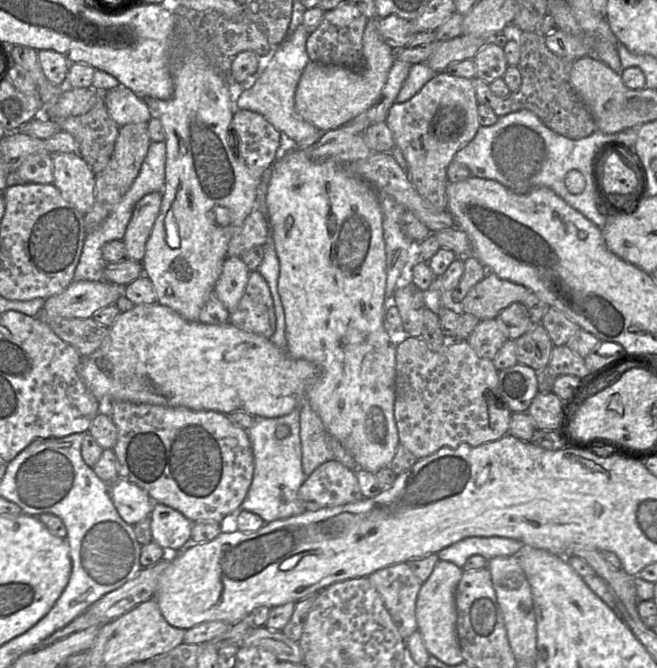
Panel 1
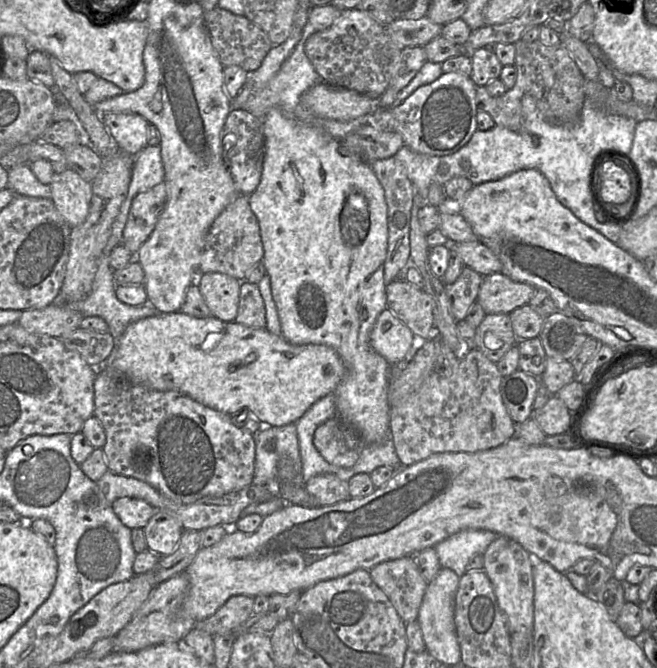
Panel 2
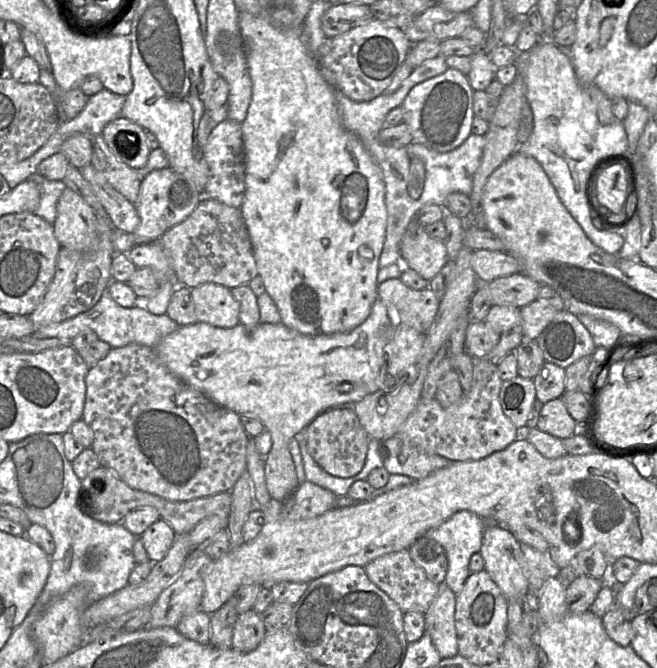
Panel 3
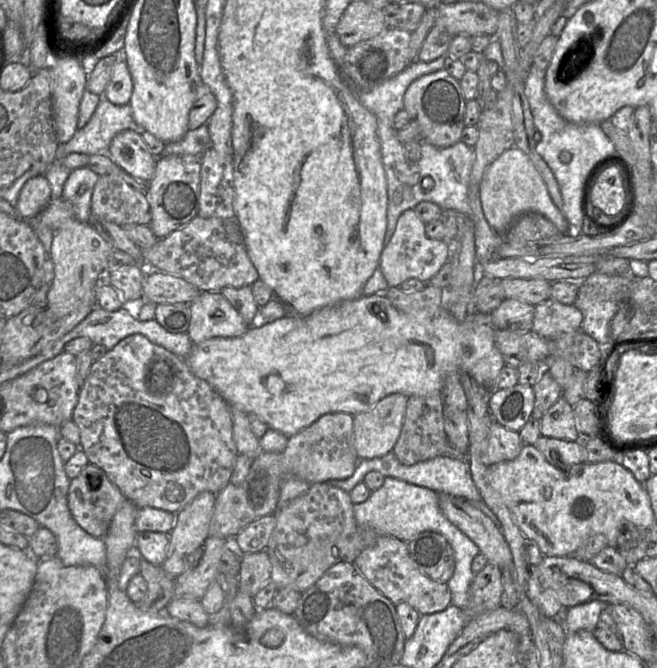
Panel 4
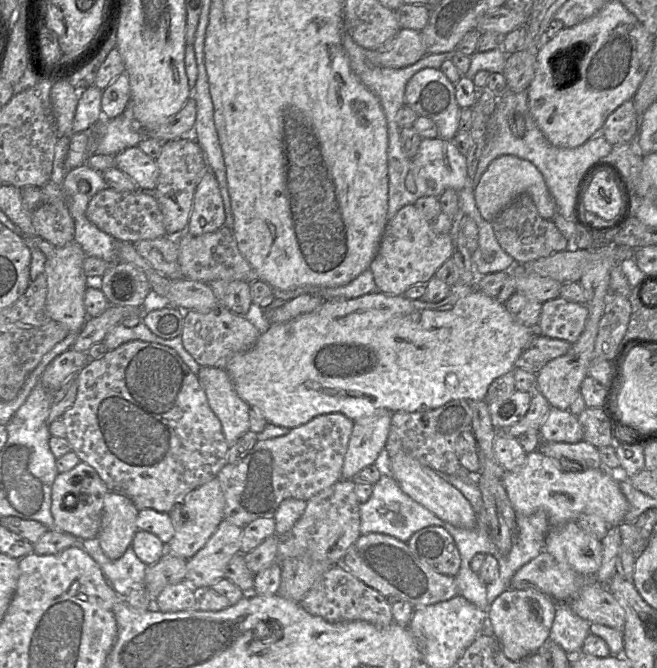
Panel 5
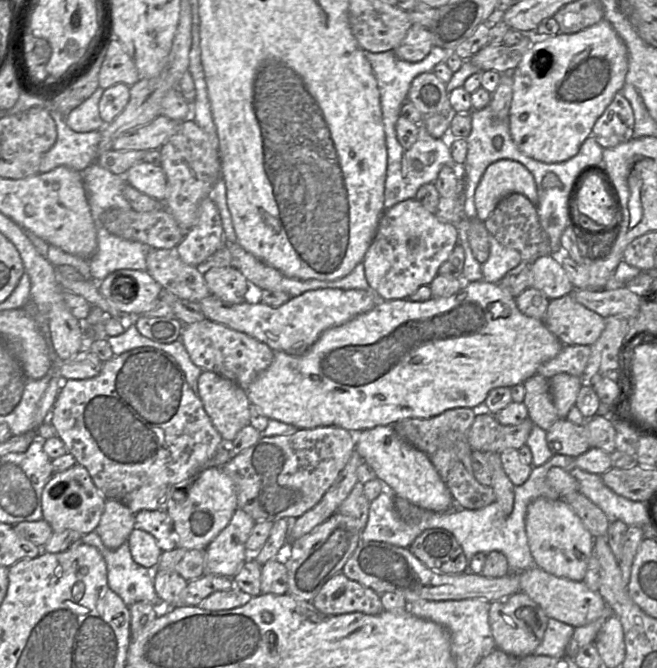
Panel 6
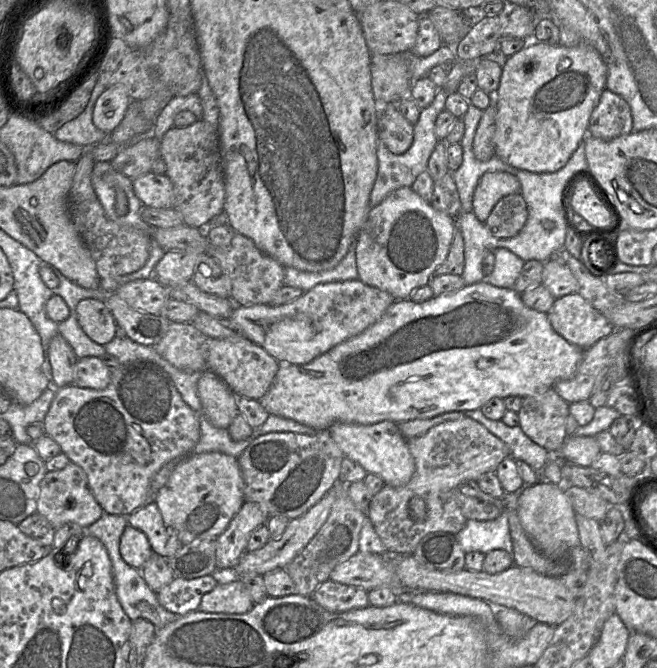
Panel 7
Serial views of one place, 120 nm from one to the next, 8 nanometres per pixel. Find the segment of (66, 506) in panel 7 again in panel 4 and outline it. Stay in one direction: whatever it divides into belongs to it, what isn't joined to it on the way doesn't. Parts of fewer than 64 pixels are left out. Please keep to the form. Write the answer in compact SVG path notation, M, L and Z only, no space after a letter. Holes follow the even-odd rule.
M88 463L79 475L70 480L68 489L68 506L77 524L88 534L96 538L104 538L111 520L119 505L126 497L98 466Z

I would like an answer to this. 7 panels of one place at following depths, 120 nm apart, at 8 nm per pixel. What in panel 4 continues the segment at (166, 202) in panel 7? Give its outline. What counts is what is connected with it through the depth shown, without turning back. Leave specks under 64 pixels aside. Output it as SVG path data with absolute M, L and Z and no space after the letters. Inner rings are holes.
M123 130L111 140L107 154L133 178L148 183L155 172L155 157L142 138L145 130Z

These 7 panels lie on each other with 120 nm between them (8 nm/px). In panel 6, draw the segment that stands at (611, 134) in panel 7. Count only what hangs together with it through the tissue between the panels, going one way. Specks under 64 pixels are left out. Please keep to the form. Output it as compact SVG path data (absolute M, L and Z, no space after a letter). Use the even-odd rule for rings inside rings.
M621 92L597 119L592 136L603 148L612 148L633 138L634 114L630 102Z

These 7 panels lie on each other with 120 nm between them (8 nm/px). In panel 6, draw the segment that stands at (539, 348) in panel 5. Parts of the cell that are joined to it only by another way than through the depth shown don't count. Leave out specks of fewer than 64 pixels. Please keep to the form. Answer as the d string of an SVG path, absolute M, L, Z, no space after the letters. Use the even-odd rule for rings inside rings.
M563 345L560 352L552 359L542 363L537 374L550 379L556 374L567 373L583 378L591 355L589 345Z

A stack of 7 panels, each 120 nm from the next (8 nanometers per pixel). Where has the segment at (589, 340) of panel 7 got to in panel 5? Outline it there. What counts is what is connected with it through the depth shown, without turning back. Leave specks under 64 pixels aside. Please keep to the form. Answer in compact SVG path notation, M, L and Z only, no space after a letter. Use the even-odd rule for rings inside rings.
M557 297L542 304L536 330L548 338L561 339L573 344L582 334L587 317L586 305Z

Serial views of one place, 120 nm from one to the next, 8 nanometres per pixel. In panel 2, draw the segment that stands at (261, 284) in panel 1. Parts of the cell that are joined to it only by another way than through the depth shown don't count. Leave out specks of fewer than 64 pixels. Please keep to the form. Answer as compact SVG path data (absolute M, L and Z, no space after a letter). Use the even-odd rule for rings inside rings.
M245 280L241 282L238 312L234 321L249 328L265 328L265 307L258 284Z

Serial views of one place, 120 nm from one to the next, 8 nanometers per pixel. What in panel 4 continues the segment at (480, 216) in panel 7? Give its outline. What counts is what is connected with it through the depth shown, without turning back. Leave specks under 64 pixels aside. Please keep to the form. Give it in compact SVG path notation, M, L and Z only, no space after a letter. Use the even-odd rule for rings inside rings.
M515 146L505 150L489 165L479 185L479 197L488 224L499 234L504 234L527 212L543 215L561 234L571 232L569 222L552 201L542 176L529 157Z

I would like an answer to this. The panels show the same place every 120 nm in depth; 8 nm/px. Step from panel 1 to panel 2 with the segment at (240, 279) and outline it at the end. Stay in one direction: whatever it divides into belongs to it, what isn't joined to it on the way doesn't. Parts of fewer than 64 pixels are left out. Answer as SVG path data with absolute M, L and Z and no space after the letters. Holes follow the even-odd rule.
M210 272L200 274L194 284L199 288L211 316L232 322L238 312L241 282L226 274Z

